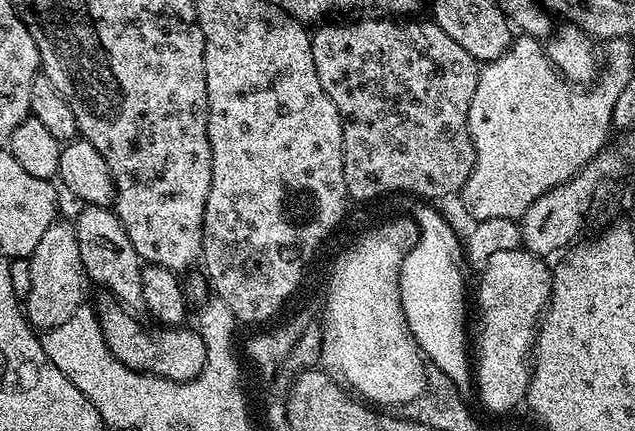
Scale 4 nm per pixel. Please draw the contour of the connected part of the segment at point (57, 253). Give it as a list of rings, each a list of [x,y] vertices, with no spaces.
[[[56,219],[55,223],[41,234],[41,242],[31,251],[31,277],[29,294],[25,301],[27,323],[40,333],[45,333],[53,326],[61,326],[68,318],[73,318],[77,310],[84,307],[83,282],[85,273],[82,266],[81,252],[78,250],[77,234],[74,223]]]

